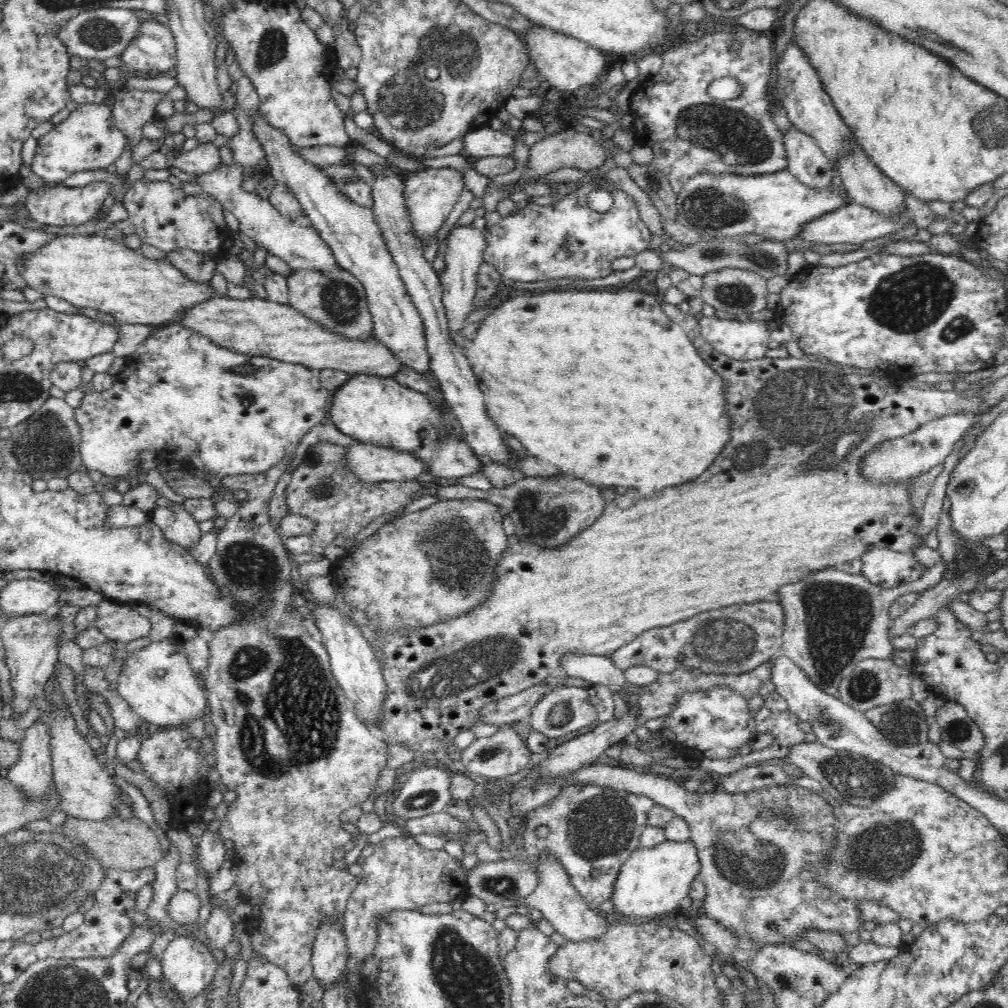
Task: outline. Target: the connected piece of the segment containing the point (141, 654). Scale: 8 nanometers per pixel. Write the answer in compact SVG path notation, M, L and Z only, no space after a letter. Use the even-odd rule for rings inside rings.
M173 635L171 638L166 638L158 643L151 643L147 648L132 653L125 653L126 658L123 664L121 676L117 679L117 692L128 702L130 708L148 722L160 728L166 726L177 726L178 728L188 728L192 726L194 720L200 720L206 716L206 706L208 706L207 694L198 686L196 676L193 669L190 667L183 641ZM158 670L164 671L164 676L158 678Z

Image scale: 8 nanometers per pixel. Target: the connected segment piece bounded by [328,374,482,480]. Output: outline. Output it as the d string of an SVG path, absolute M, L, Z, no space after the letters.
M353 375L334 390L328 414L336 428L360 443L408 451L424 461L436 480L462 478L482 471L482 461L464 438L454 437L442 423L441 406L428 395L400 384L392 377Z

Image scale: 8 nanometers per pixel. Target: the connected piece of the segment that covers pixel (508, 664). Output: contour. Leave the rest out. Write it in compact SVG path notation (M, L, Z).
M665 300L661 302L666 316L684 328L688 338L694 343L702 359L720 374L724 379L724 391L726 391L726 404L728 406L732 430L728 436L728 444L724 450L716 456L716 460L710 464L708 472L698 476L696 480L688 480L684 484L674 484L674 486L662 488L662 490L651 490L649 494L642 494L636 489L629 489L623 495L618 495L613 501L607 502L602 516L588 526L586 530L578 532L560 548L540 548L528 540L522 540L517 534L508 536L508 548L504 550L502 558L498 560L496 566L496 576L498 582L492 584L494 592L484 600L482 605L473 609L472 613L457 617L453 620L429 625L416 631L416 628L401 628L396 633L382 633L376 631L378 639L382 642L385 662L380 662L382 673L389 694L384 700L384 720L374 722L375 729L380 738L387 744L404 743L411 747L415 752L420 751L426 756L438 751L450 751L454 749L454 740L460 732L466 728L483 724L479 722L479 712L482 707L491 702L503 699L505 696L516 695L546 678L558 677L561 675L561 660L567 654L582 654L588 656L610 657L618 648L622 648L636 640L638 636L644 634L651 628L666 627L677 624L681 621L689 620L702 612L727 608L740 604L755 604L756 601L775 600L778 590L784 584L794 584L802 580L804 576L812 572L820 572L824 568L840 568L850 562L850 560L860 560L864 552L870 548L892 549L896 552L910 554L916 546L926 547L924 536L921 532L922 519L916 519L914 505L908 495L908 482L897 483L870 483L862 475L862 460L869 452L872 452L878 444L886 440L894 440L900 436L908 436L916 432L922 426L932 425L943 414L961 409L961 407L977 408L978 398L985 394L986 384L976 393L978 397L970 400L964 395L963 388L961 394L958 393L959 387L952 391L942 391L939 389L924 390L916 383L908 382L899 378L887 376L876 377L871 375L858 374L851 369L847 369L840 364L834 364L823 359L810 357L795 358L770 358L760 357L754 360L741 361L730 358L716 349L711 349L706 340L701 335L699 320L694 317L694 313L682 312L678 305L670 304Z

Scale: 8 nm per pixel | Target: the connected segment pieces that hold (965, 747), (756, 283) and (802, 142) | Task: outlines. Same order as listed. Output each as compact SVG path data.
M945 701L936 711L941 740L966 754L980 753L985 738L978 723L967 715L966 709L953 701Z
M724 268L719 272L710 272L704 277L701 288L702 299L716 310L718 318L728 320L744 321L753 312L766 309L766 298L768 298L767 280L751 271Z
M794 126L788 128L783 138L789 163L787 170L807 188L830 188L834 171L819 143Z

